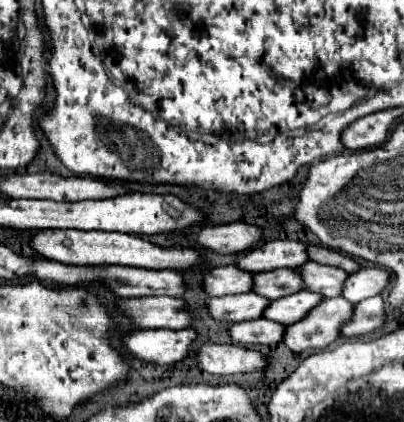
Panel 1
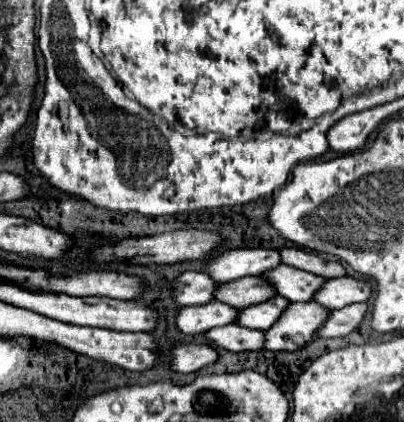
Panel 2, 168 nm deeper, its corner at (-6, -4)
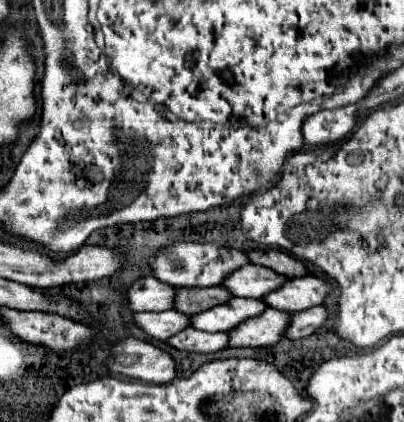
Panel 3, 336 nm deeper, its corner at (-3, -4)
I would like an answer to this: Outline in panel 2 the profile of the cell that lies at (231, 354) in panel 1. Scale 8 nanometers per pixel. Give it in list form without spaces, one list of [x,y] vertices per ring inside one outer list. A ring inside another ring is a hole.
[[[175,345],[171,349],[169,369],[175,373],[195,373],[217,359],[217,351],[209,345]]]

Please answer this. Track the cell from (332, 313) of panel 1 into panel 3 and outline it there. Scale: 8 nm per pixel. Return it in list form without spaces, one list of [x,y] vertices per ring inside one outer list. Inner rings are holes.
[[[266,309],[262,315],[244,321],[230,333],[230,347],[268,347],[284,339],[292,313]]]

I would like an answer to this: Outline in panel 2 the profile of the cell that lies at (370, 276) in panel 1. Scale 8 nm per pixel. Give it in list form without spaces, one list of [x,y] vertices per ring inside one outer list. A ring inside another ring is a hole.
[[[353,277],[327,279],[319,291],[313,295],[313,301],[325,309],[339,309],[357,301],[367,301],[371,297],[371,287],[365,281]]]

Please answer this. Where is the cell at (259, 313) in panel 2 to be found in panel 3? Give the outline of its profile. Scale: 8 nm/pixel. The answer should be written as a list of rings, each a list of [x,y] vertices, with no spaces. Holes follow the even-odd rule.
[[[234,297],[228,303],[208,309],[200,315],[192,315],[190,325],[202,331],[232,331],[240,323],[244,323],[250,317],[262,315],[268,309],[268,305],[262,299],[240,299]]]

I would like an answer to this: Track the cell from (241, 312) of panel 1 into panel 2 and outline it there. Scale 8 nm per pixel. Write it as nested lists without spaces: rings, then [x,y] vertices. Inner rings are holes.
[[[211,301],[211,303],[199,305],[199,307],[179,309],[179,313],[175,317],[175,325],[185,335],[197,335],[197,333],[205,333],[213,327],[233,323],[235,315],[237,315],[237,311],[233,307],[227,307],[225,303],[219,303],[219,301]]]

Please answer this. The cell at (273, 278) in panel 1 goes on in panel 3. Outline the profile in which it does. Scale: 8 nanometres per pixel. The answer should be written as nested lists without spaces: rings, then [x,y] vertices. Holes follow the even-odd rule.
[[[224,285],[206,287],[206,289],[182,287],[176,289],[176,311],[182,311],[186,315],[196,315],[220,303],[226,303],[228,299],[232,299],[232,293]]]

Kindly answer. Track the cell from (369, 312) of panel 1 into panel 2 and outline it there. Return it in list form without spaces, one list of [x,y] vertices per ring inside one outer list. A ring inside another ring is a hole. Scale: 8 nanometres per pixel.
[[[353,303],[337,311],[329,311],[327,321],[319,327],[317,337],[345,337],[349,335],[365,317],[367,303]]]

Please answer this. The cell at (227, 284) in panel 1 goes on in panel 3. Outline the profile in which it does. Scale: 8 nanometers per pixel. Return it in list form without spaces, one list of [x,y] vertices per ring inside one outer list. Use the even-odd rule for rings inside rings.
[[[144,277],[128,289],[128,303],[132,311],[140,309],[174,309],[176,287],[160,283],[156,277]]]

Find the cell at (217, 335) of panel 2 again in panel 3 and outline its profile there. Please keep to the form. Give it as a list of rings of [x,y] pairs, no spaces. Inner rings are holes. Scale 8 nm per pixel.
[[[188,327],[168,339],[166,343],[180,349],[180,351],[194,351],[194,353],[216,353],[220,349],[228,347],[230,333],[228,331],[218,331],[218,333],[206,333],[206,331],[196,331],[194,327]]]

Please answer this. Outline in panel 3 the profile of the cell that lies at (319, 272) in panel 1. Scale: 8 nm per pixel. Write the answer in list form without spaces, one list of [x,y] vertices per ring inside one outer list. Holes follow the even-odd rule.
[[[246,265],[236,269],[230,277],[224,279],[224,287],[232,291],[236,297],[248,297],[248,299],[262,299],[270,291],[276,291],[276,287],[282,287],[288,281],[286,275],[276,275],[272,269],[264,269],[258,265]]]

